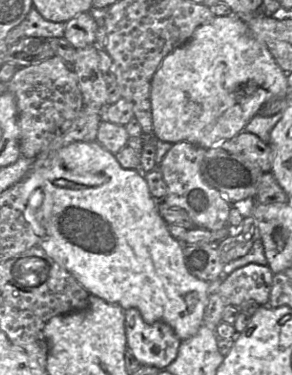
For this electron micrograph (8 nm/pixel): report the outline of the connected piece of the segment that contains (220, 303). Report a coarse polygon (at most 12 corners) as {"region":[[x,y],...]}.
{"region":[[248,264],[209,296],[202,325],[215,331],[227,306],[268,306],[274,275]]}

